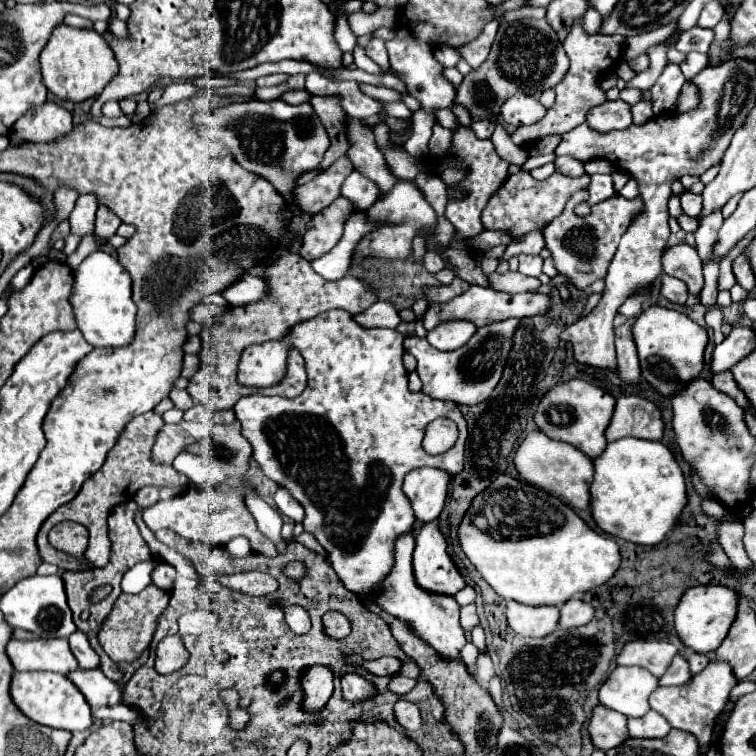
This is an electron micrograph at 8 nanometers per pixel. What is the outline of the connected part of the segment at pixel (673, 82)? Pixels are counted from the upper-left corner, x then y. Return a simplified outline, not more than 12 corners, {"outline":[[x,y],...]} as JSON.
{"outline":[[667,63],[651,87],[655,115],[671,111],[683,83],[679,65]]}

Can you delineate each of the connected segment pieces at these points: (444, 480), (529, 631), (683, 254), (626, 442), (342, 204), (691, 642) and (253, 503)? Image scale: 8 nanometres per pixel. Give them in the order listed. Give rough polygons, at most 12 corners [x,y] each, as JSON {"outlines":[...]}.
{"outlines":[[[419,467],[403,491],[415,517],[429,523],[447,499],[451,473]],[[507,603],[509,627],[523,637],[547,637],[559,607]],[[675,245],[663,253],[667,275],[687,283],[691,295],[703,289],[695,247]],[[619,439],[595,459],[591,515],[659,545],[687,505],[659,441]],[[337,197],[305,227],[301,255],[313,261],[343,235],[353,203]],[[691,587],[675,609],[687,647],[711,653],[735,623],[739,593]],[[259,495],[245,497],[259,531],[285,553],[283,521]]]}

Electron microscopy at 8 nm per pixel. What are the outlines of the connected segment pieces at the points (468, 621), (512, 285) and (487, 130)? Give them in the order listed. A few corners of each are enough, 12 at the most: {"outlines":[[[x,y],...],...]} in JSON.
{"outlines":[[[475,603],[461,607],[461,627],[471,631],[477,623]],[[521,273],[487,275],[489,287],[505,293],[535,291],[539,279]],[[471,121],[479,139],[489,139],[493,125],[487,121]]]}

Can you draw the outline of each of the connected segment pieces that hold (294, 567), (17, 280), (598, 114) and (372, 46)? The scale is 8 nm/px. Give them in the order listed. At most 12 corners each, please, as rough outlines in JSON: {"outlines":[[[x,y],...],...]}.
{"outlines":[[[291,562],[284,567],[289,578],[305,575],[306,567],[301,562]],[[27,263],[11,279],[11,293],[31,279],[35,267]],[[621,99],[589,109],[587,123],[603,133],[632,124],[631,106]],[[371,39],[365,47],[381,69],[389,67],[385,39]]]}

